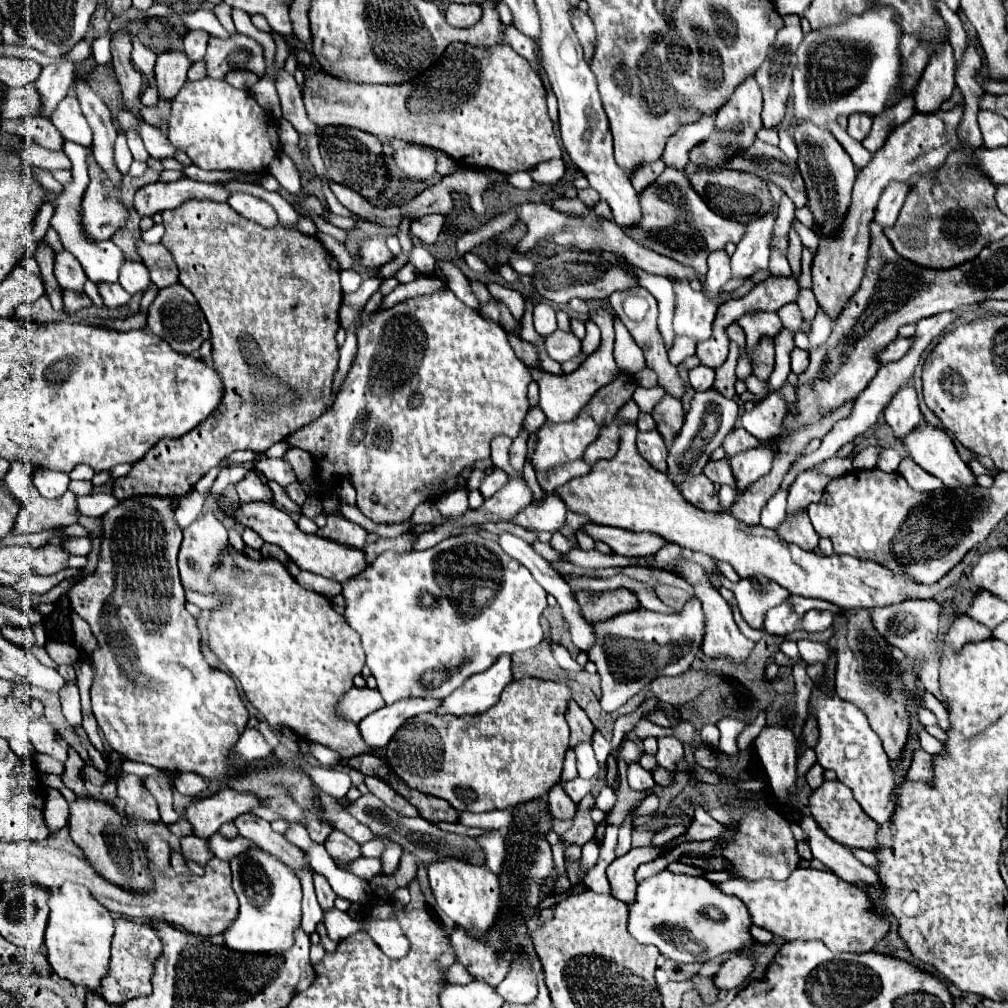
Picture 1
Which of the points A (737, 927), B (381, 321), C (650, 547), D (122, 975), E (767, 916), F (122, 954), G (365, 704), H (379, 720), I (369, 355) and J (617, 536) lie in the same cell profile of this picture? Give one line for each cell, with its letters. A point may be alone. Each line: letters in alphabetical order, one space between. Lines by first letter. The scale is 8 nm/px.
A
B I
C J
D F
E
G
H

